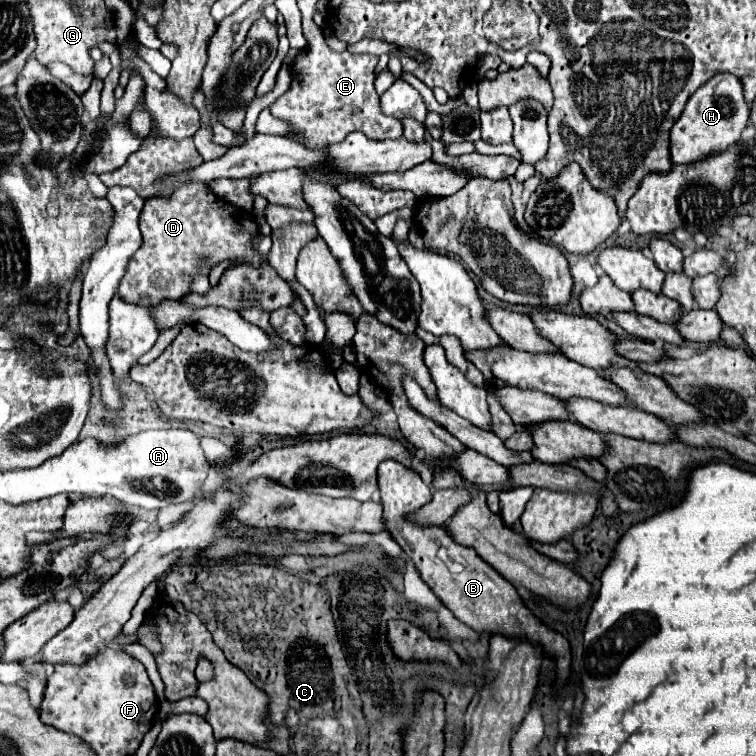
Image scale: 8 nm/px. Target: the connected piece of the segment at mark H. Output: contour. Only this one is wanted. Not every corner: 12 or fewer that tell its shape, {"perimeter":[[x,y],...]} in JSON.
{"perimeter":[[716,74],[670,130],[672,164],[738,142],[750,108],[732,74]]}

